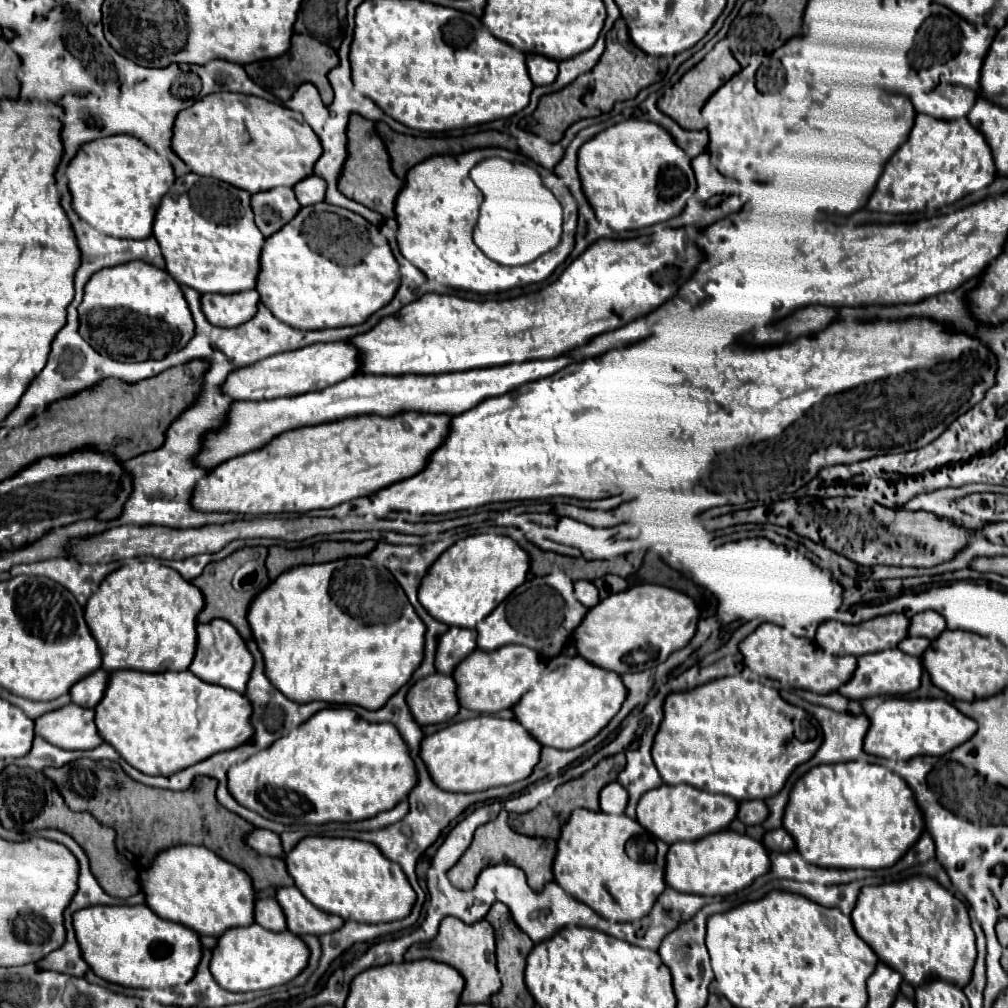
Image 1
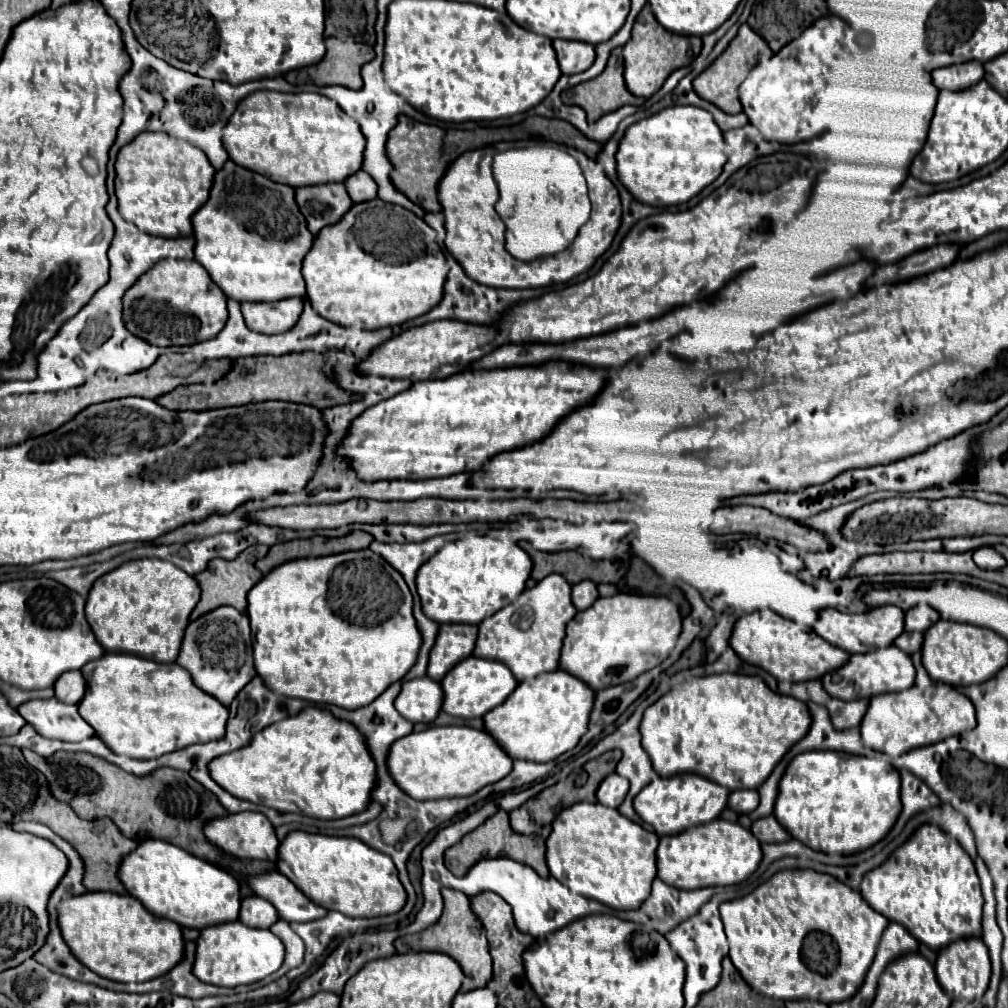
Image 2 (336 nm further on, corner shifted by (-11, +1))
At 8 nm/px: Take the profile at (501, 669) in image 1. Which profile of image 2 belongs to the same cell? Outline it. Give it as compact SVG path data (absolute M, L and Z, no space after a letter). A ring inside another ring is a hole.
M470 656L458 662L458 666L454 666L440 684L444 688L444 704L442 704L444 712L458 718L480 718L488 714L492 708L500 706L516 690L518 680L514 678L514 674L508 670L506 664L498 660Z

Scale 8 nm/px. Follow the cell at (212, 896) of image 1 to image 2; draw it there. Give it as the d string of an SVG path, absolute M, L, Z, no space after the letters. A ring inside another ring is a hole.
M144 840L122 860L120 880L128 894L138 898L152 914L168 918L184 928L204 930L238 920L242 902L238 880L224 868L204 862L170 842Z

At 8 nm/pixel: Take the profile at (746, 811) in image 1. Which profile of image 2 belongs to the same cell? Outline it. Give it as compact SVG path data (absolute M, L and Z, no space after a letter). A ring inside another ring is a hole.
M734 790L728 798L728 808L738 814L748 814L758 808L758 792L756 790Z

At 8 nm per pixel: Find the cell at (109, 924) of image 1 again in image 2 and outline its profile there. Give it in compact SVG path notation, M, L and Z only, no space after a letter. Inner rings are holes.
M86 892L84 896L66 896L60 902L60 930L74 956L92 972L114 982L146 982L164 976L184 958L182 926L172 920L150 914L134 896L114 892Z

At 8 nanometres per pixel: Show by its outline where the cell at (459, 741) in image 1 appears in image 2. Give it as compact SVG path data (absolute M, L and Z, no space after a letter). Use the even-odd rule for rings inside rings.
M434 726L424 732L412 732L410 736L400 738L392 744L388 754L388 770L394 776L394 782L406 790L414 800L438 800L446 796L470 796L480 788L494 784L512 772L514 758L508 756L502 746L486 732L470 726Z

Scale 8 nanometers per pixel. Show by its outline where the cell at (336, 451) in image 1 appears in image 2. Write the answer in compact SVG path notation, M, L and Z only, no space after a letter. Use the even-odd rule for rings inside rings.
M550 362L546 366L514 370L476 370L448 376L446 380L414 382L408 390L364 410L348 428L336 454L350 460L358 478L438 478L458 472L478 472L494 454L536 442L554 428L558 418L590 402L602 390L606 370Z

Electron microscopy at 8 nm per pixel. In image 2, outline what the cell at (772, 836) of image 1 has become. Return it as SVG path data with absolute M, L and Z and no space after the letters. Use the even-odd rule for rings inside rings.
M766 816L760 818L752 824L752 834L762 842L788 842L792 836L778 824L778 820L774 816Z

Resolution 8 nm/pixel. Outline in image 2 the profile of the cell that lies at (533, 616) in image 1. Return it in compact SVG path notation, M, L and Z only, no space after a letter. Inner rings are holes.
M550 574L544 580L540 580L534 588L524 590L516 598L516 602L504 606L478 626L480 632L474 656L504 662L520 682L526 678L534 678L542 672L556 670L560 666L566 624L578 612L574 610L570 590L572 586L566 582L562 574Z

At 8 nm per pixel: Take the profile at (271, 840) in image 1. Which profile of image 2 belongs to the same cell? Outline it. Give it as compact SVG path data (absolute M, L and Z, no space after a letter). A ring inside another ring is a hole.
M240 812L230 814L226 818L212 820L204 826L204 834L212 844L222 848L228 854L234 854L236 858L252 858L252 860L274 860L278 854L278 838L274 834L274 826L264 814L258 812Z

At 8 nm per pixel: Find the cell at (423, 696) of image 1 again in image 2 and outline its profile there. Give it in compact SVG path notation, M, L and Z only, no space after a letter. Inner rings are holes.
M428 676L404 682L396 710L410 722L434 722L442 710L442 686Z

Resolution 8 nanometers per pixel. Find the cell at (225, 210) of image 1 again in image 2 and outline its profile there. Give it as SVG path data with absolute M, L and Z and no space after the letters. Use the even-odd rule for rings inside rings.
M228 160L214 174L210 196L206 204L192 216L194 228L194 260L206 268L210 278L220 286L220 290L238 302L274 302L290 296L304 296L306 284L302 278L302 258L312 246L312 234L306 228L306 220L300 214L294 188L268 180L262 174L246 170L232 160Z

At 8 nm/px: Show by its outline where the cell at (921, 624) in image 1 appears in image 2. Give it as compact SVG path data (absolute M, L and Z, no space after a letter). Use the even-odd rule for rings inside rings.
M918 604L906 612L904 618L904 630L906 632L926 632L928 626L940 620L940 614L930 608L928 604Z

